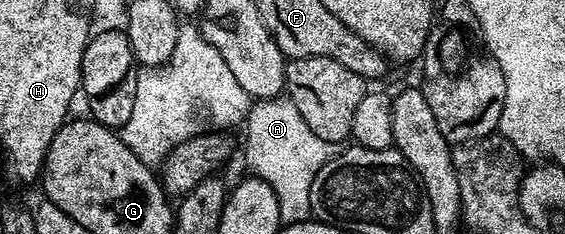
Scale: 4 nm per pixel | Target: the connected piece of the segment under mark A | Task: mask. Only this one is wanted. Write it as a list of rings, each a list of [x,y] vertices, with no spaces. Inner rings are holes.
[[[288,98],[272,100],[254,100],[244,123],[246,129],[246,164],[255,176],[262,177],[262,168],[266,172],[306,172],[306,160],[314,160],[314,169],[320,170],[332,155],[332,145],[324,138],[316,138],[308,130],[308,122],[300,118],[300,110]]]

